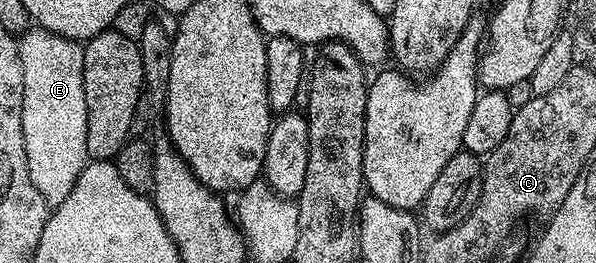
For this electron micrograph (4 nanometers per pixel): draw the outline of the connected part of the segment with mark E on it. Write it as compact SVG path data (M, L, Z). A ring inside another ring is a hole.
M34 26L20 36L17 44L19 61L23 69L23 145L27 149L27 169L35 189L50 205L61 203L75 185L79 173L87 162L87 97L83 93L84 46L76 39L59 37L44 28Z

